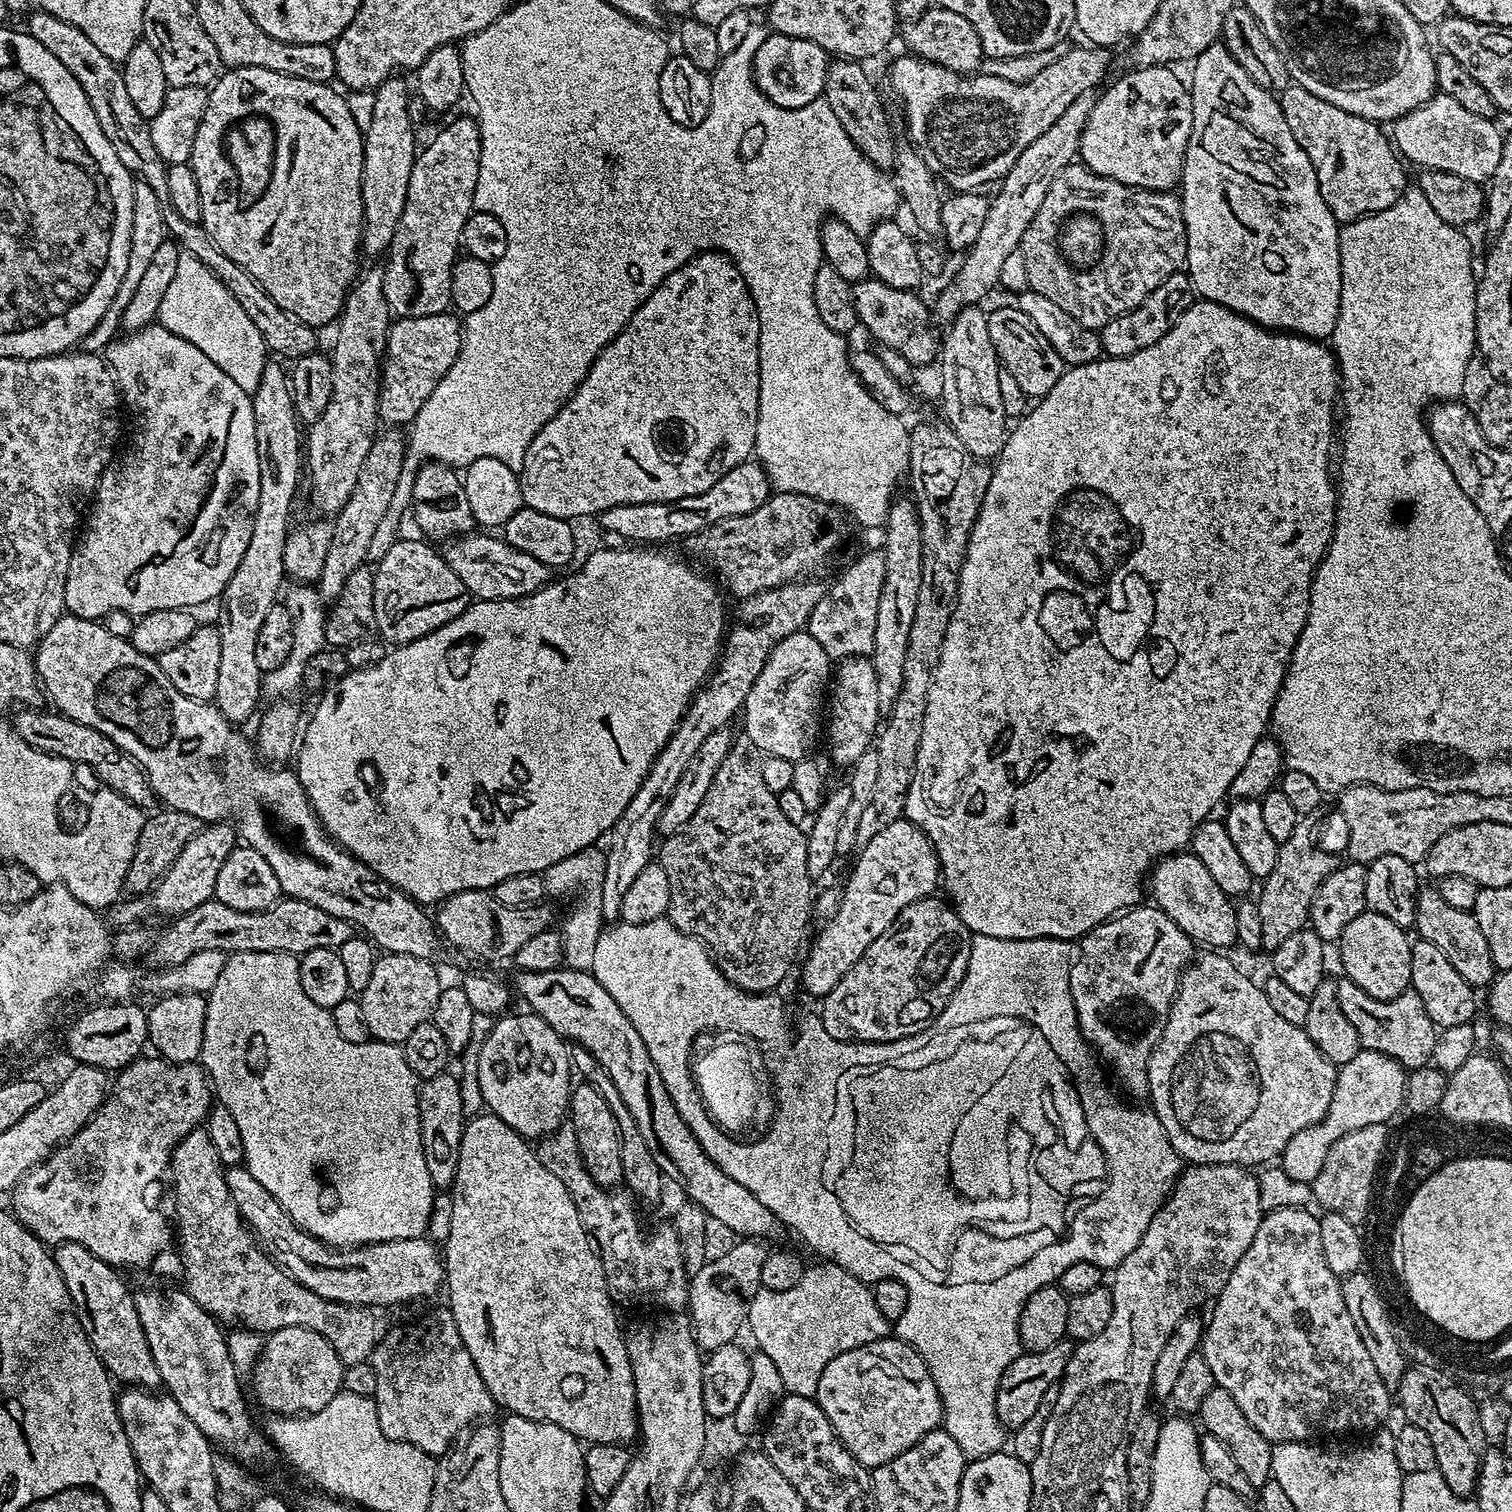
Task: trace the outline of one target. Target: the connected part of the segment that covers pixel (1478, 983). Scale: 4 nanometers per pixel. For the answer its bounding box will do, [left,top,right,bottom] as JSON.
[1415,887,1498,990]

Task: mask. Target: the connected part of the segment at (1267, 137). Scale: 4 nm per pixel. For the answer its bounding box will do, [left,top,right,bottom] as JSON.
[1182,42,1342,341]

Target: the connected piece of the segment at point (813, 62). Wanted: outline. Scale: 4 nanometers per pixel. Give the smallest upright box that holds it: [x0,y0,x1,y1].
[752,34,829,108]

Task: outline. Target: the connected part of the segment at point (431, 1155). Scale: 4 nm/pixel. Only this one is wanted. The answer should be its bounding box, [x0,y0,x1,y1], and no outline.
[418,1071,466,1189]

